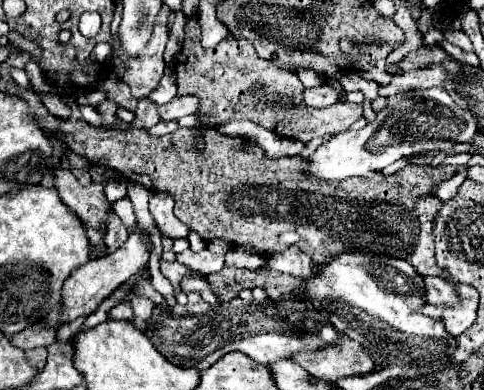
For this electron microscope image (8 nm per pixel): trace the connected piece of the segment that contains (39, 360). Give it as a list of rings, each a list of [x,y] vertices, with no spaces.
[[[41,346],[41,348],[27,350],[25,356],[27,356],[27,360],[31,362],[31,366],[35,366],[35,368],[43,368],[43,366],[45,366],[45,358],[47,358],[47,348]]]

